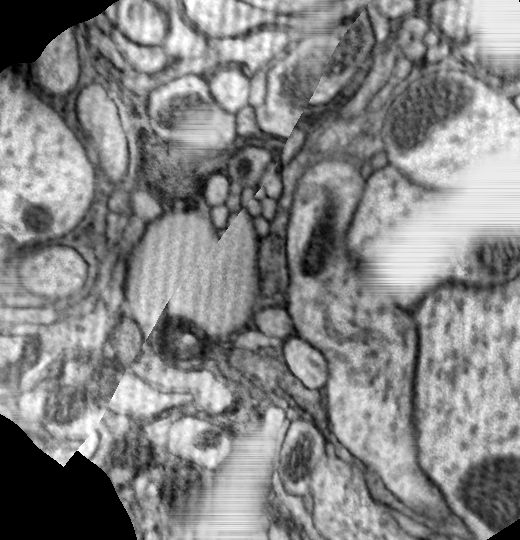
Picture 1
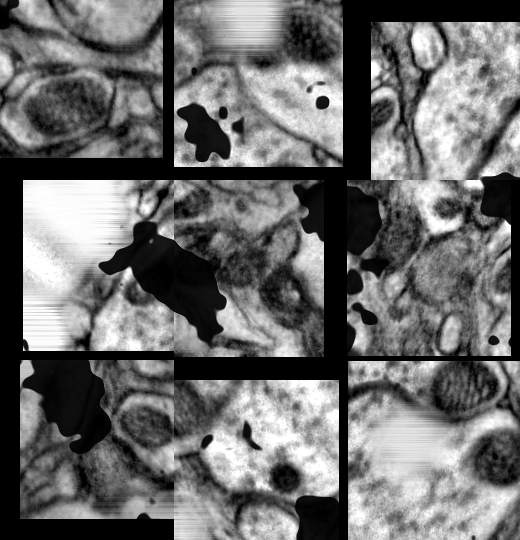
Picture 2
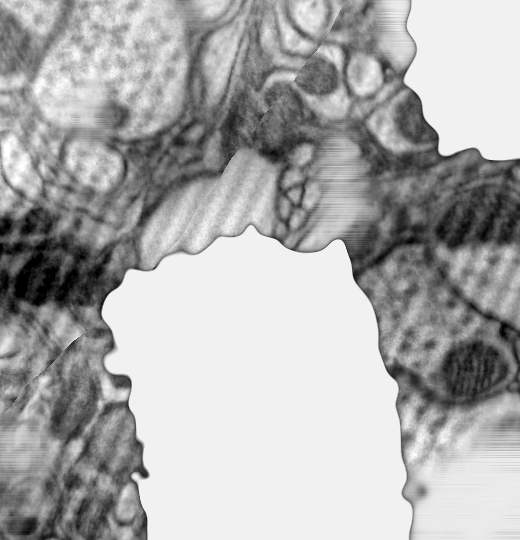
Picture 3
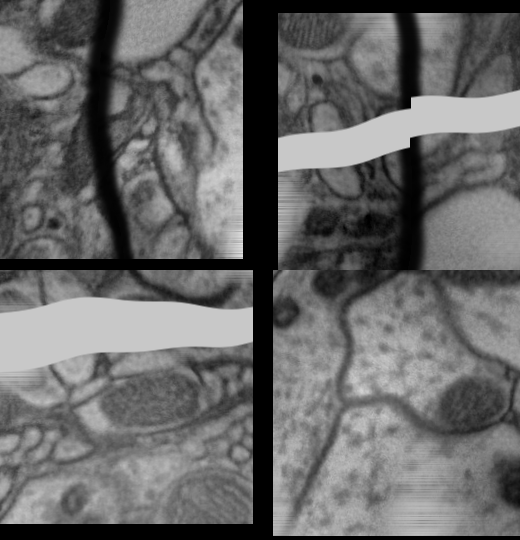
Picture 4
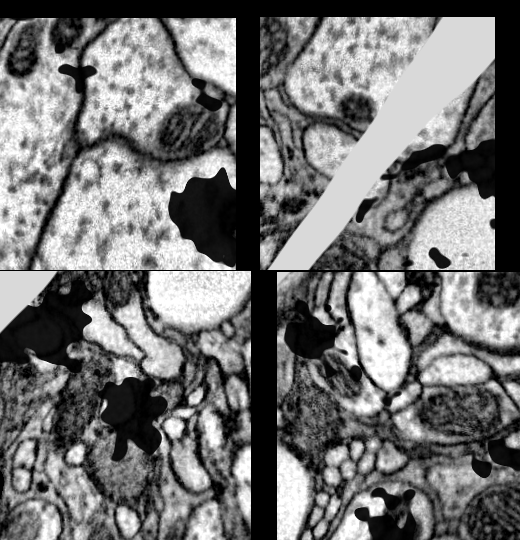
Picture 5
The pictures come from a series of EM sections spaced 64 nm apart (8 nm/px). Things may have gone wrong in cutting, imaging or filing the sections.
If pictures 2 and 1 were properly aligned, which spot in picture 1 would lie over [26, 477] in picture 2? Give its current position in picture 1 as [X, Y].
[111, 220]

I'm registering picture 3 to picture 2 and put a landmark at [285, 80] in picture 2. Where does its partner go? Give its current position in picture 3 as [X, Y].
[473, 258]

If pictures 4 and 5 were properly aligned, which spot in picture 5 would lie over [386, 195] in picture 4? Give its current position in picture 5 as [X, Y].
[301, 177]

